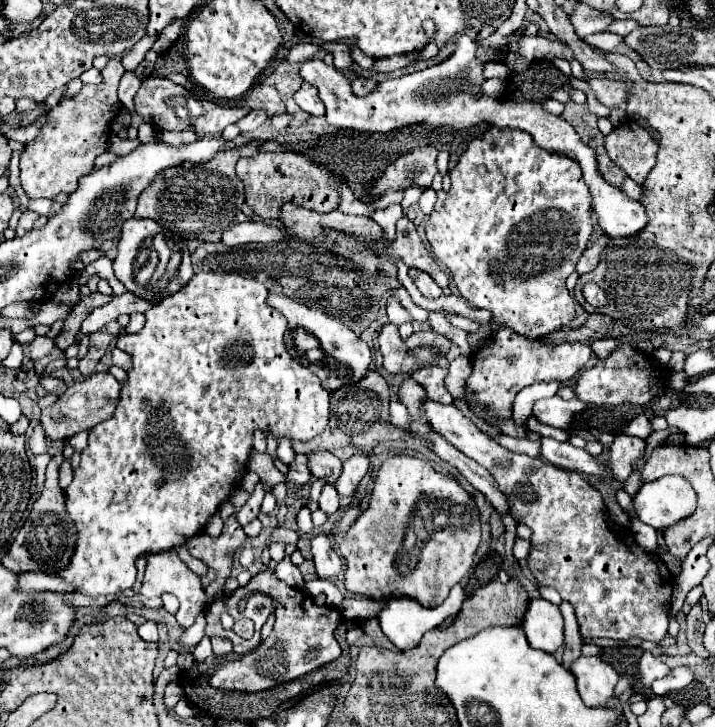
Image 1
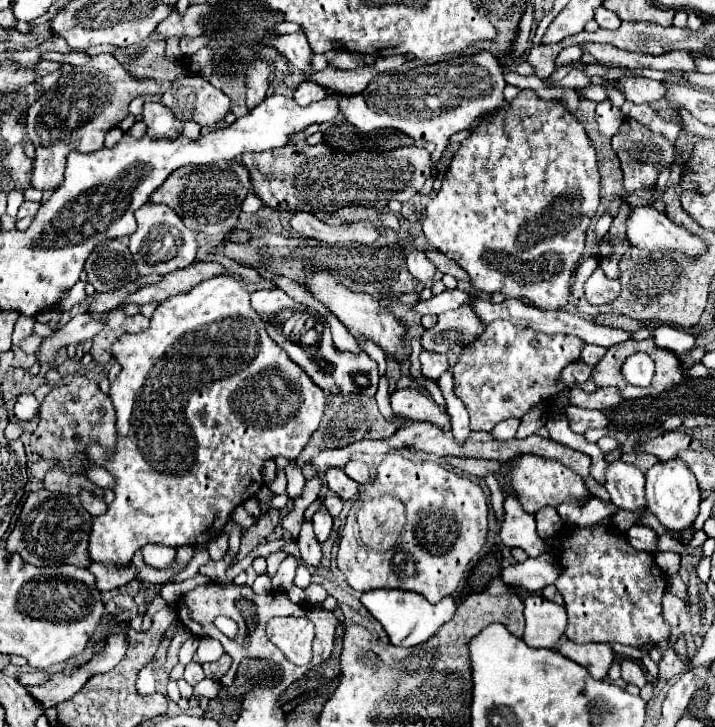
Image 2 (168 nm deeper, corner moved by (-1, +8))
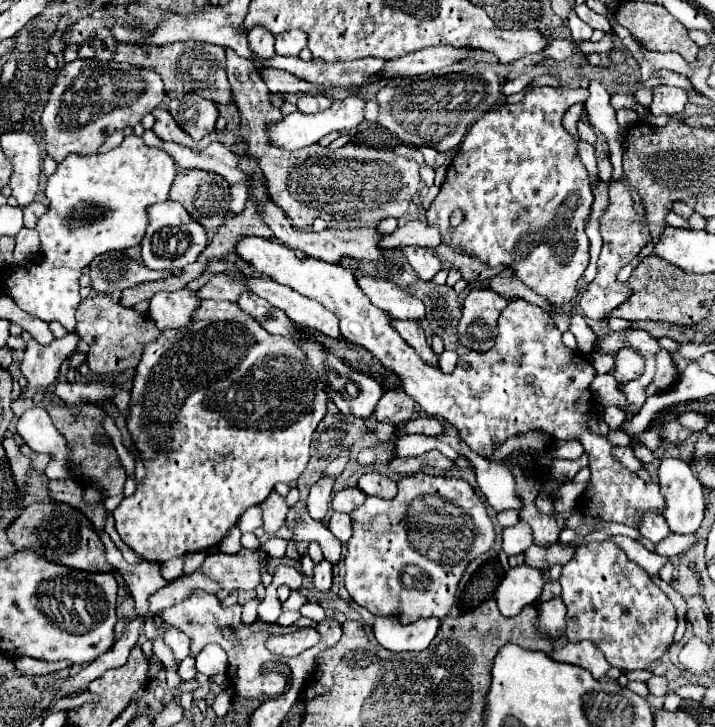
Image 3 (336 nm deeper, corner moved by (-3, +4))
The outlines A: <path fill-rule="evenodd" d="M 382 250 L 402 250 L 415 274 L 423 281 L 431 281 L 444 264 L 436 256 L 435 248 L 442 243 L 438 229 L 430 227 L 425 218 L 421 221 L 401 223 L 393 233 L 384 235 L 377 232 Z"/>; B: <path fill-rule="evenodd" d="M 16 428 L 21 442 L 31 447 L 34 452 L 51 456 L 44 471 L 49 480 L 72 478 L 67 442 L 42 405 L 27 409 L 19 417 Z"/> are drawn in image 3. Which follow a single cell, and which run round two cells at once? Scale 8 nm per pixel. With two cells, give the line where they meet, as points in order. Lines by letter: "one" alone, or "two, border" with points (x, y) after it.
A: two, border (401, 249), (407, 245), (422, 245), (429, 247), (433, 251)
B: one

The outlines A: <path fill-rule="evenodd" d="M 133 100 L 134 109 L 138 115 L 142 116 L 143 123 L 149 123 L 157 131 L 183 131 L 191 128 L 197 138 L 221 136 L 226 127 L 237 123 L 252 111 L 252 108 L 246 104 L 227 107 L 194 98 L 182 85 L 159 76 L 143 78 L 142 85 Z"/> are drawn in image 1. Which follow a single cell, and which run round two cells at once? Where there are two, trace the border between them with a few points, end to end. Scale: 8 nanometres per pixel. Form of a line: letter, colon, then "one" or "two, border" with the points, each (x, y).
A: one

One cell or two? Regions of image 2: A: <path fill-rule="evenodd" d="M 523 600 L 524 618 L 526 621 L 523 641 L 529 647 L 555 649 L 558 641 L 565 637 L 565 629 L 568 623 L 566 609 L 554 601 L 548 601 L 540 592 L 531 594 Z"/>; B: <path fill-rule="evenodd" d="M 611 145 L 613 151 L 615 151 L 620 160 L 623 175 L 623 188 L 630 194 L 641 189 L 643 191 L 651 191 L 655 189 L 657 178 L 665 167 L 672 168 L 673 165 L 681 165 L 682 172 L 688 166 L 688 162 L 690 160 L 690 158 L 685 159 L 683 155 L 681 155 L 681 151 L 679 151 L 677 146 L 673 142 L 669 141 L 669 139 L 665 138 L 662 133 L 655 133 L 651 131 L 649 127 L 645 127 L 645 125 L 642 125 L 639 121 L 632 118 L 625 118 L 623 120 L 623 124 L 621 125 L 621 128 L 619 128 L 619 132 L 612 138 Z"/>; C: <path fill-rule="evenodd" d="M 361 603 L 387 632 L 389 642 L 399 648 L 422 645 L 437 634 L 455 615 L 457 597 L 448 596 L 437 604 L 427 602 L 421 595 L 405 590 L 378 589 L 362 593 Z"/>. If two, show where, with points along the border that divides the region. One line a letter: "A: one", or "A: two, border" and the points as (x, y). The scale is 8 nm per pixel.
A: one
B: one
C: one

